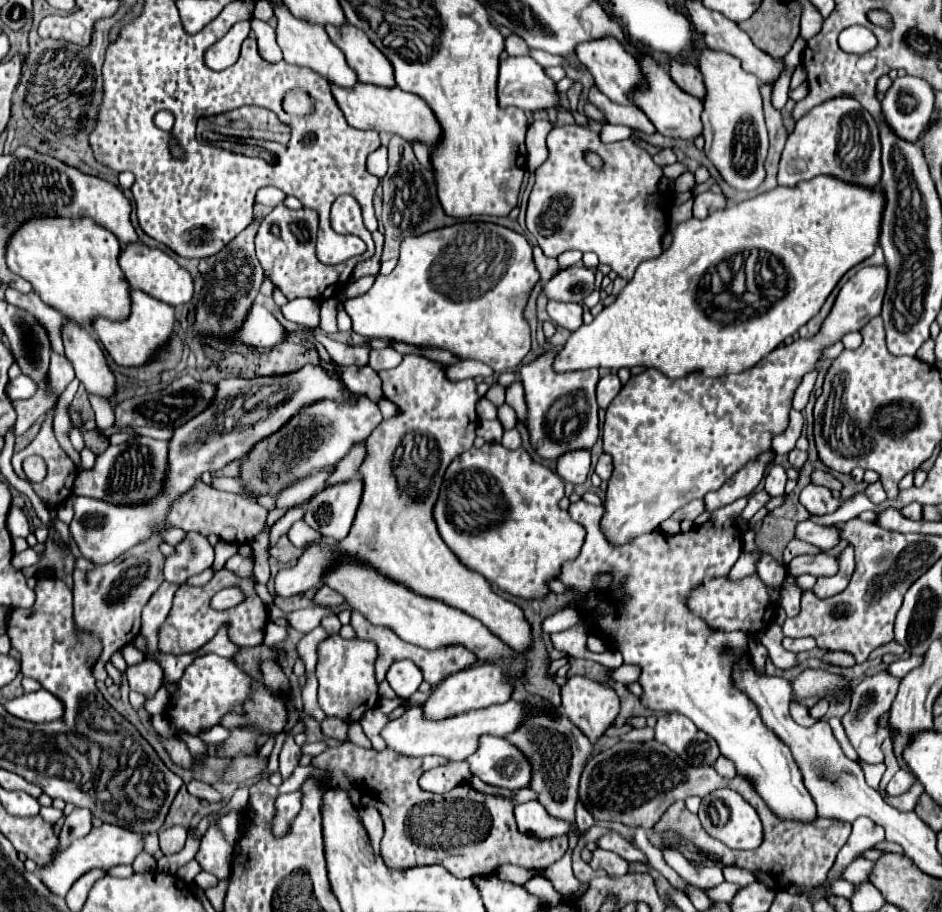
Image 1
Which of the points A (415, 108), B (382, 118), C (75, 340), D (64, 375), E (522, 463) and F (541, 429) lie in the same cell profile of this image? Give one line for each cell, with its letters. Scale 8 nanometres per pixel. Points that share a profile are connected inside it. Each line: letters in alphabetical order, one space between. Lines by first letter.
A B
C
D
E
F

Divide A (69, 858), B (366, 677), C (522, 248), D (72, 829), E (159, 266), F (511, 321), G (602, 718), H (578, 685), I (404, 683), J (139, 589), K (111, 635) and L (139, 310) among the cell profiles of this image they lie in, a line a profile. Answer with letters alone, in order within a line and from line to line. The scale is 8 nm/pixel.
A
B
C F
D
E
G H
I
J K
L

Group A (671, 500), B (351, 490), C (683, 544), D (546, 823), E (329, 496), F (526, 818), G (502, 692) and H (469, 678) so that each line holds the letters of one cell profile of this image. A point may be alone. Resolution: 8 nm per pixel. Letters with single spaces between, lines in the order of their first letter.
A
B E
C
D F
G H

